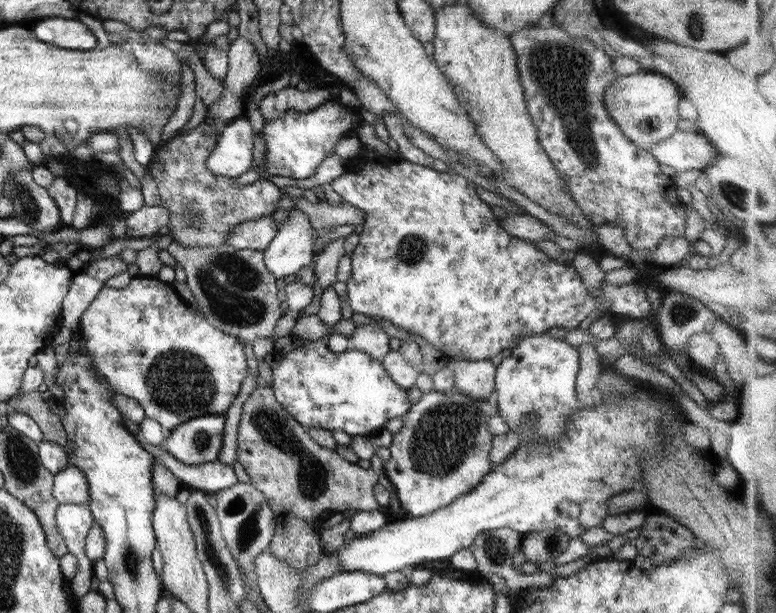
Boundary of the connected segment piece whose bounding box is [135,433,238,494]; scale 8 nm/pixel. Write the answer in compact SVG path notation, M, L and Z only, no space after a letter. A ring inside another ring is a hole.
M140 433L135 434L135 437L144 450L174 474L180 485L212 494L226 490L238 482L234 469L230 465L220 463L218 460L193 465L184 464L184 461L172 456L164 446L156 446L142 440Z

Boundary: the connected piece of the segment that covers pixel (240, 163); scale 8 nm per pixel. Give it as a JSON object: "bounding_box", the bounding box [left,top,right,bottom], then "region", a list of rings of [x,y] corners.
{"bounding_box":[206,116,254,178],"region":[[[247,116],[234,119],[219,132],[206,166],[216,176],[238,178],[252,169],[254,130]]]}

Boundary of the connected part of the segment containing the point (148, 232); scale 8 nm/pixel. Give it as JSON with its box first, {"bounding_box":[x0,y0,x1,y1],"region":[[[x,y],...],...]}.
{"bounding_box":[124,206,170,238],"region":[[[144,206],[140,211],[126,214],[124,220],[133,238],[153,236],[162,226],[168,226],[170,214],[162,206]]]}

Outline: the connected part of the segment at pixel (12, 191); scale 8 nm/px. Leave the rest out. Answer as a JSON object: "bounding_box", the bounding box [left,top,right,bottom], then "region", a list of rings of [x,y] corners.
{"bounding_box":[2,169,61,232],"region":[[[32,169],[14,173],[12,179],[4,183],[2,193],[12,200],[14,218],[20,218],[32,230],[55,232],[61,226],[61,214],[48,190],[34,182]]]}

